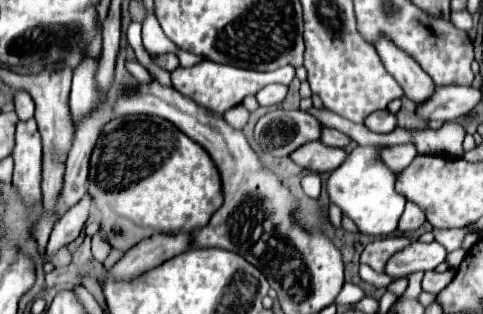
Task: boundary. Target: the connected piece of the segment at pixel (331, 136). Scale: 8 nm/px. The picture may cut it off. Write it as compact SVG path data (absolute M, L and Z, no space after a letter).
M323 126L323 130L321 130L321 142L323 142L325 146L343 148L343 146L349 142L349 136L345 136L345 134L339 132L339 130L333 130L333 128Z

